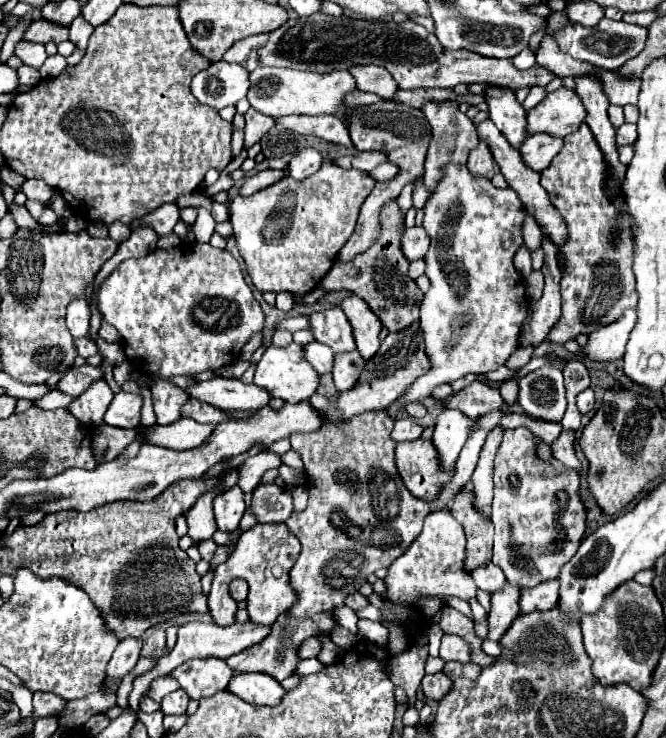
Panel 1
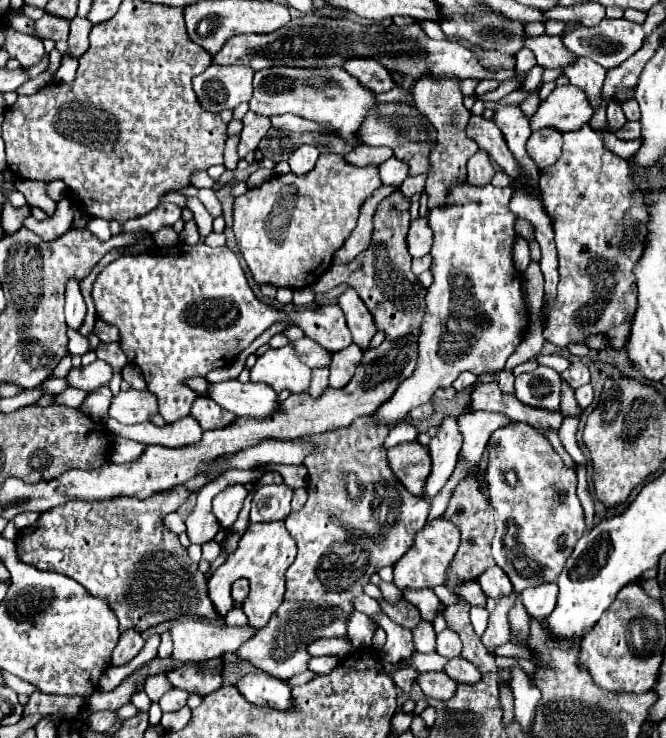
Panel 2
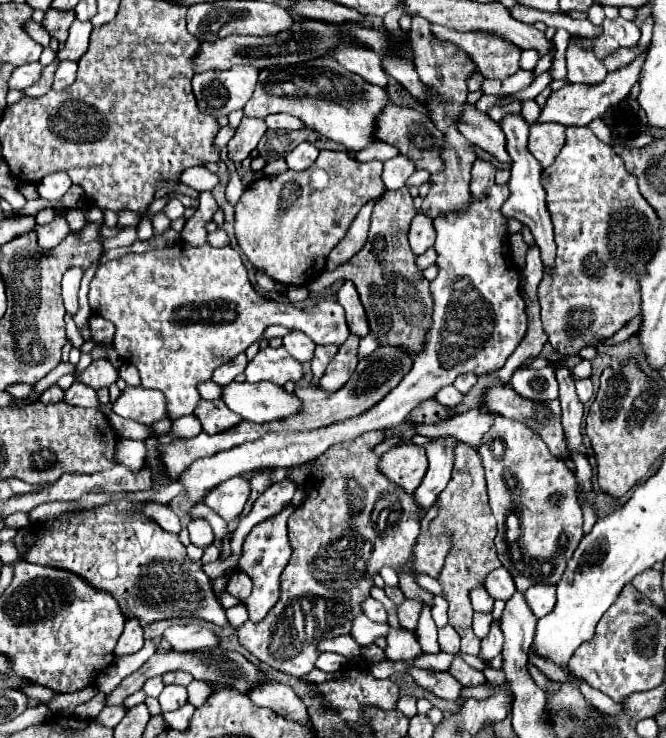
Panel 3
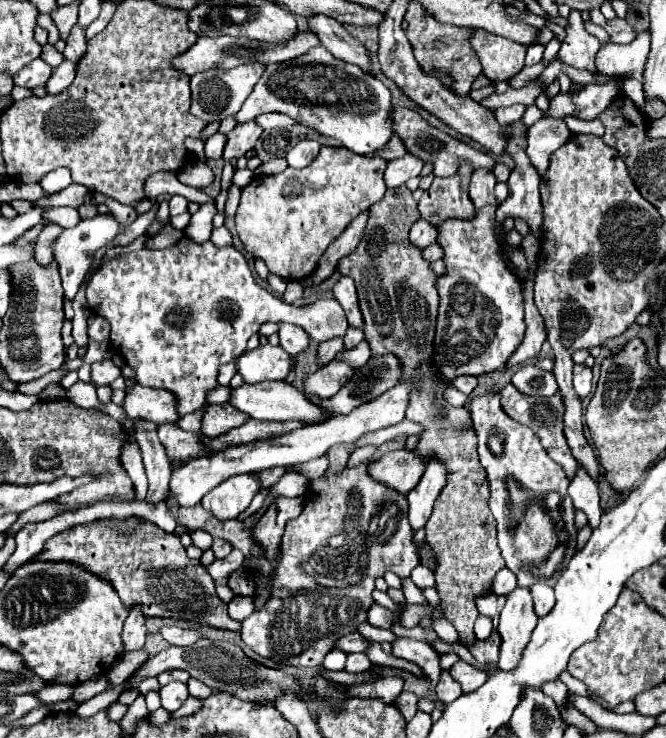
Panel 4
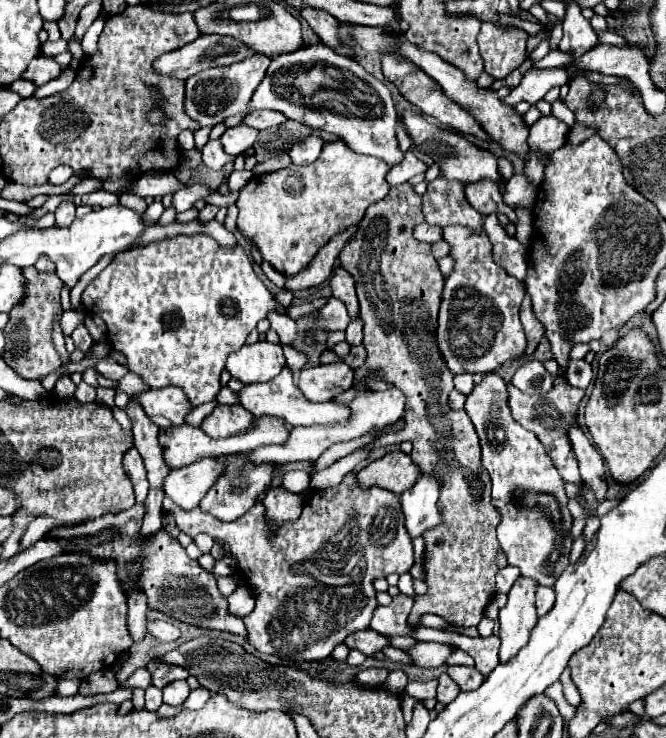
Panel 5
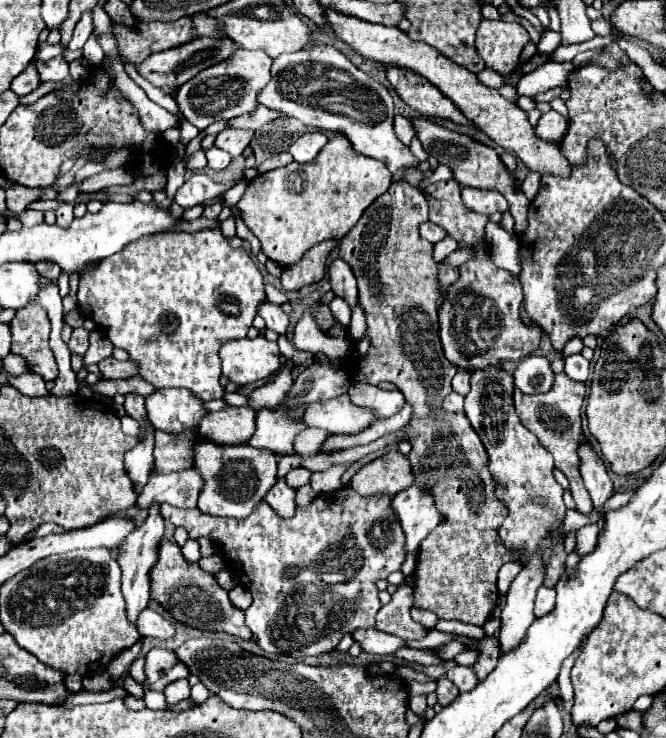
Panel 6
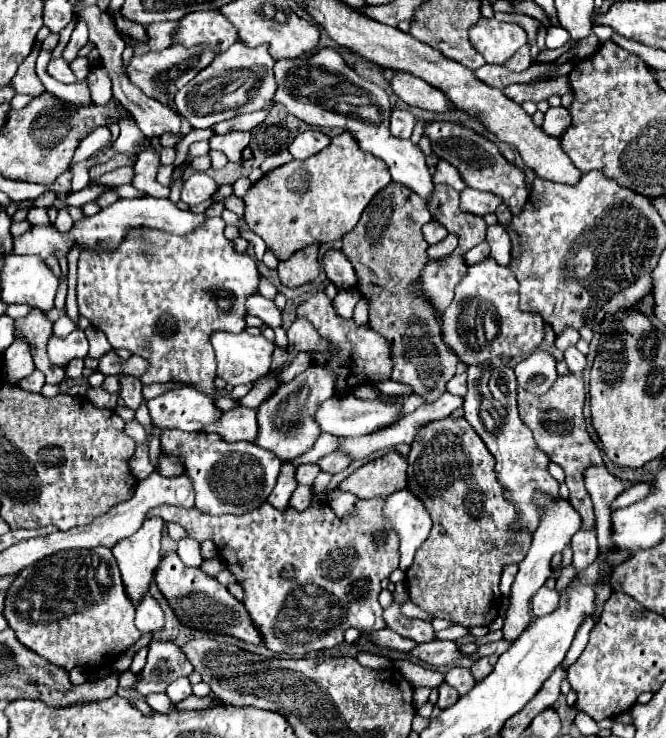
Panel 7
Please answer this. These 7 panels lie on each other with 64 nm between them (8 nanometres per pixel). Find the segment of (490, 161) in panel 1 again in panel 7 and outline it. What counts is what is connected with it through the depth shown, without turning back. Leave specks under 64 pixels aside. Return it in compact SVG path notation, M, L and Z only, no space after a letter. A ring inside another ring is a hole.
M466 188L460 194L460 208L464 212L470 212L470 214L486 216L486 214L494 212L500 204L502 204L502 198L496 198L496 194L492 194L492 192L482 192L482 190Z

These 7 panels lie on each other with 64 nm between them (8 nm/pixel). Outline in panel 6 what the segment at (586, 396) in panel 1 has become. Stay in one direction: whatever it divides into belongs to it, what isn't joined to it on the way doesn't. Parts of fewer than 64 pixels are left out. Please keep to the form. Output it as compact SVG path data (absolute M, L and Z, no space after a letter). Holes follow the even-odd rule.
M582 354L566 356L564 362L566 362L564 372L568 374L568 378L572 378L574 382L584 382L584 384L588 382L588 378L590 378L590 362Z

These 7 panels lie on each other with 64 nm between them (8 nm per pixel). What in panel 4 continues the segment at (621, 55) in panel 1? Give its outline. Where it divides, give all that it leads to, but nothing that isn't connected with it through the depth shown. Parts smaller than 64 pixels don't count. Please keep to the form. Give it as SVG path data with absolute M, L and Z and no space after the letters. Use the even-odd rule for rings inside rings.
M622 18L608 20L606 22L606 32L608 32L608 42L614 42L614 44L628 44L628 42L632 42L638 36L634 26L630 26Z

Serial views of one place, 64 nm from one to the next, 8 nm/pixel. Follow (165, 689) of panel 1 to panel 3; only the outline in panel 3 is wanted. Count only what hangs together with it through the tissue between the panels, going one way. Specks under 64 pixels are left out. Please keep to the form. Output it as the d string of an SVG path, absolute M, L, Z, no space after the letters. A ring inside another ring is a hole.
M150 678L150 680L144 684L144 692L146 692L148 696L154 696L154 698L158 698L158 696L160 696L162 688L164 688L162 678Z

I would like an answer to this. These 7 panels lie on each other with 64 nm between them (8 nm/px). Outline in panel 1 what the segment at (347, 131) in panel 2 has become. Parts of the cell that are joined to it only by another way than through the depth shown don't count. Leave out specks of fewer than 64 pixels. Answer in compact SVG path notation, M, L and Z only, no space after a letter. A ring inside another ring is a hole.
M256 68L250 74L250 90L248 100L252 108L272 118L290 116L290 114L334 114L344 120L346 106L344 94L356 90L354 78L350 72L336 70L330 74L314 74L314 72L300 72L300 70L286 70L286 68Z

